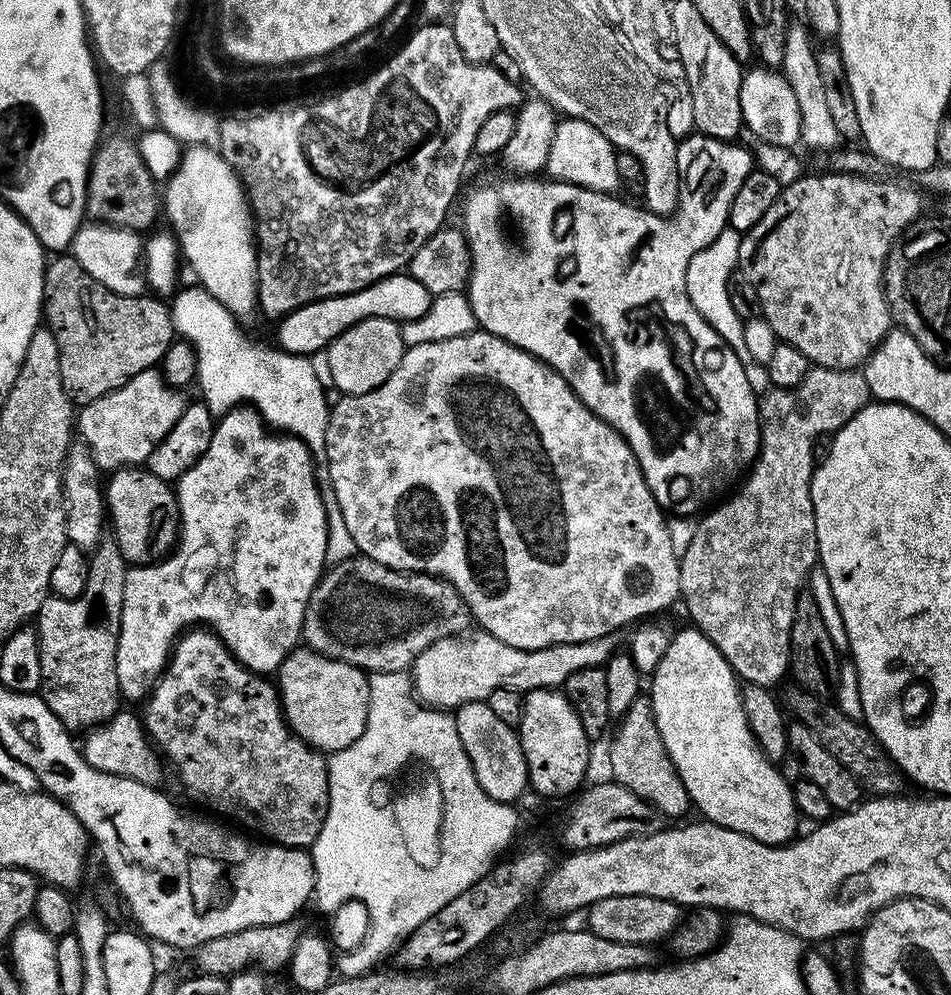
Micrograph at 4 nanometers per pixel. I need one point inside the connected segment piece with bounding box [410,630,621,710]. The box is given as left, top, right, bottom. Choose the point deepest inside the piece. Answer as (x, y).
(454, 671)

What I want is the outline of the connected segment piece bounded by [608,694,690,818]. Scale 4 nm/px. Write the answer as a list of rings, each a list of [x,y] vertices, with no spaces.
[[[641,694],[634,698],[630,710],[626,710],[626,714],[619,717],[615,728],[611,733],[612,745],[608,748],[608,764],[612,767],[611,779],[626,786],[626,790],[638,794],[638,798],[651,804],[661,817],[684,816],[688,808],[690,812],[686,786],[682,786],[682,778],[674,762],[670,762],[670,754],[666,754],[662,734],[658,734],[658,722],[654,718],[651,695]]]

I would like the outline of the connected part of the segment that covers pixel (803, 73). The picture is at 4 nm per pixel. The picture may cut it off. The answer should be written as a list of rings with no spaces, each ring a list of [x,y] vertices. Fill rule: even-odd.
[[[793,19],[786,30],[786,46],[782,54],[780,68],[786,82],[790,82],[790,90],[794,90],[794,98],[798,98],[800,111],[800,138],[803,147],[813,148],[816,152],[831,153],[841,143],[837,127],[834,126],[830,109],[826,106],[826,89],[822,86],[822,77],[818,75],[816,61],[817,45],[810,29],[803,19]]]

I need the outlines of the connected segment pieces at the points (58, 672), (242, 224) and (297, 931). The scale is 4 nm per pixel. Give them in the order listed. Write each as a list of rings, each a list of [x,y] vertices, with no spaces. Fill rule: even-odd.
[[[101,539],[88,562],[86,590],[73,600],[63,600],[50,594],[34,618],[34,631],[40,642],[38,694],[73,734],[98,728],[121,711],[116,651],[122,618],[122,594],[126,590],[129,567],[116,541]]]
[[[188,146],[183,149],[180,164],[168,177],[162,192],[162,208],[168,212],[171,231],[176,237],[179,251],[186,264],[192,267],[199,287],[205,288],[222,306],[232,311],[233,316],[245,318],[257,311],[256,303],[256,250],[254,217],[244,191],[244,185],[236,171],[228,165],[219,151],[212,146]]]
[[[295,919],[287,920],[286,922],[278,922],[277,924],[263,924],[262,926],[254,926],[246,930],[238,930],[234,934],[222,934],[218,938],[210,938],[210,942],[201,944],[199,948],[195,949],[194,956],[196,956],[196,964],[201,973],[205,976],[223,976],[231,978],[237,972],[243,972],[249,966],[255,966],[257,969],[265,970],[269,968],[270,971],[276,972],[287,969],[288,963],[292,960],[294,948],[302,935],[302,928],[296,925]]]

